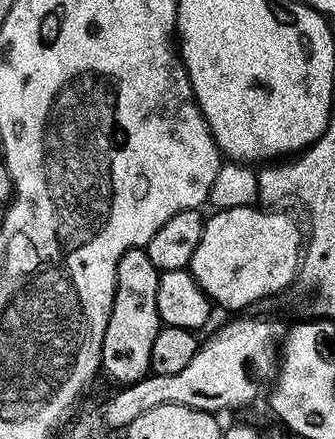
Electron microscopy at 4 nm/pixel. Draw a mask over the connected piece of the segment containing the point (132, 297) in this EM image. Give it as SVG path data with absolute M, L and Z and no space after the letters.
M147 248L131 249L122 255L116 272L116 294L110 311L110 319L106 327L106 335L102 339L101 370L116 385L123 387L132 385L146 377L152 368L150 351L154 348L154 339L162 328L158 315L158 279L160 270L150 263Z

